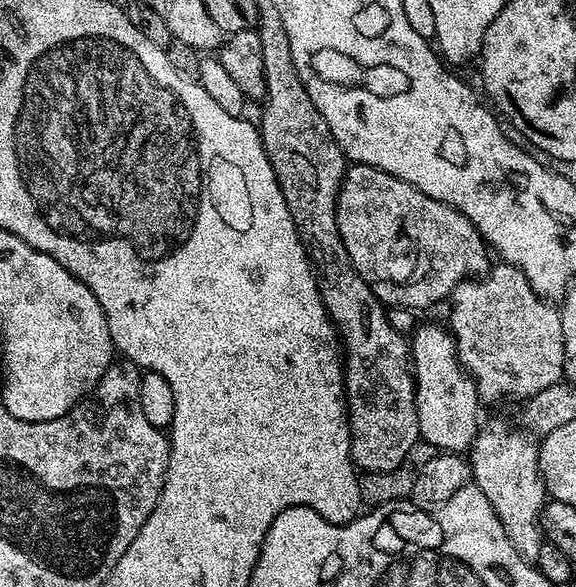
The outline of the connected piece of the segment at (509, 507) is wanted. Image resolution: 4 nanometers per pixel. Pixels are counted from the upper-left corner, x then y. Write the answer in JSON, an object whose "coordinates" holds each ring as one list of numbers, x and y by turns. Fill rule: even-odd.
{"coordinates":[[484,425,469,449,473,485,485,495,507,533,507,539,526,562,535,564,545,543,541,515,549,495,539,476,539,448,536,439,522,429]]}

